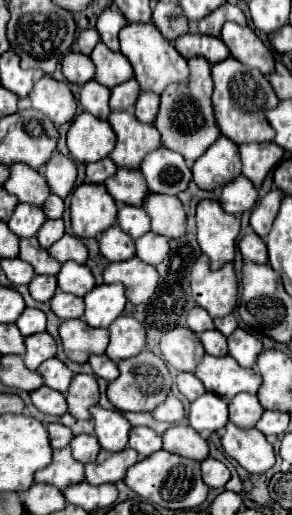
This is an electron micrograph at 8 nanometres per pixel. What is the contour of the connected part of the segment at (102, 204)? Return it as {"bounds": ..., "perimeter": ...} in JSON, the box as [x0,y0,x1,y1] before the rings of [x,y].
{"bounds":[70,184,116,238],"perimeter":[[[82,184],[72,192],[70,204],[70,222],[78,238],[96,238],[98,232],[104,232],[116,220],[116,202],[104,188],[104,184]]]}

